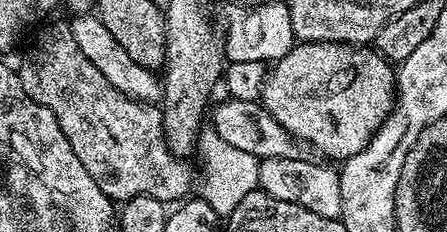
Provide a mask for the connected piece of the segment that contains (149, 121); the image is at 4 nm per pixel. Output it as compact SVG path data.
M52 22L45 24L50 26L42 25L36 31L37 39L21 58L19 73L23 92L27 92L31 100L46 106L55 120L59 120L59 128L63 128L63 136L67 136L71 148L75 148L75 156L79 156L79 161L83 163L83 168L87 168L91 180L95 180L95 184L99 184L99 188L114 203L124 204L133 197L141 196L155 197L166 204L184 199L192 186L194 189L195 170L185 163L188 161L182 160L170 150L163 132L161 110L156 105L137 102L119 92L119 88L115 88L115 84L111 84L111 80L107 80L107 76L103 76L103 72L99 72L99 68L95 68L95 64L91 64L87 56L83 56L69 22Z

